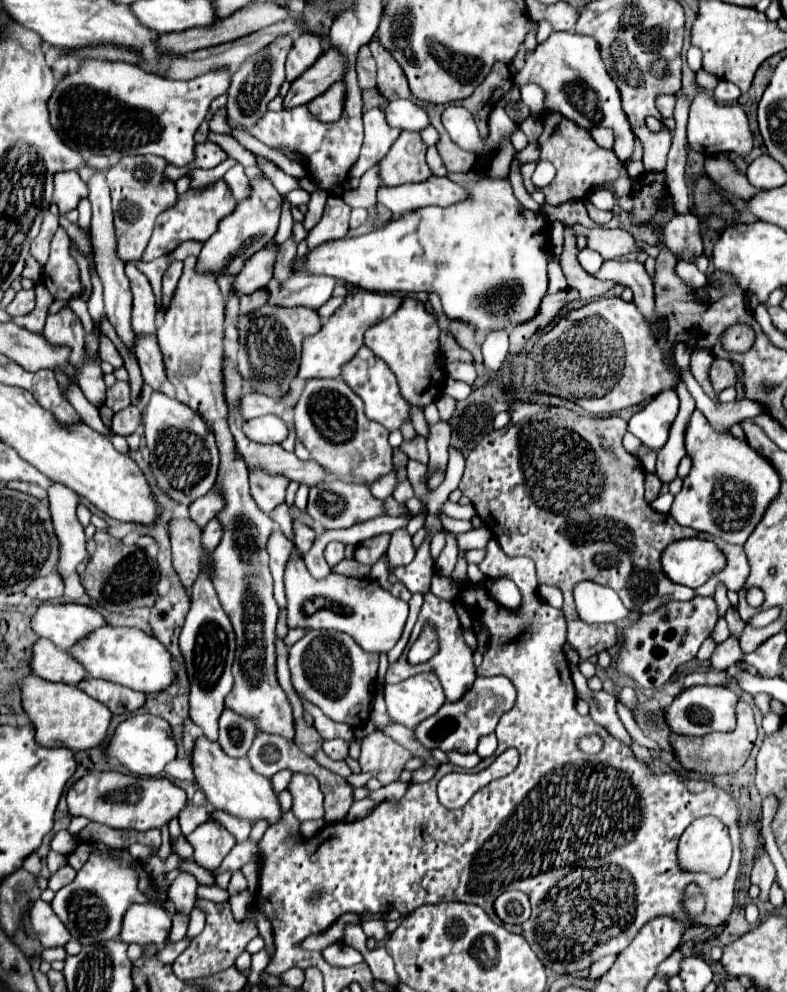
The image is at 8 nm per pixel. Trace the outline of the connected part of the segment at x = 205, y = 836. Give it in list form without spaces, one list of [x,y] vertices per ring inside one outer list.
[[[211,815],[205,823],[199,825],[199,829],[187,835],[187,841],[195,849],[195,855],[193,855],[195,863],[203,865],[209,871],[217,869],[223,857],[235,845],[235,839],[231,837],[231,833],[227,833],[227,829],[221,823],[217,823]]]

